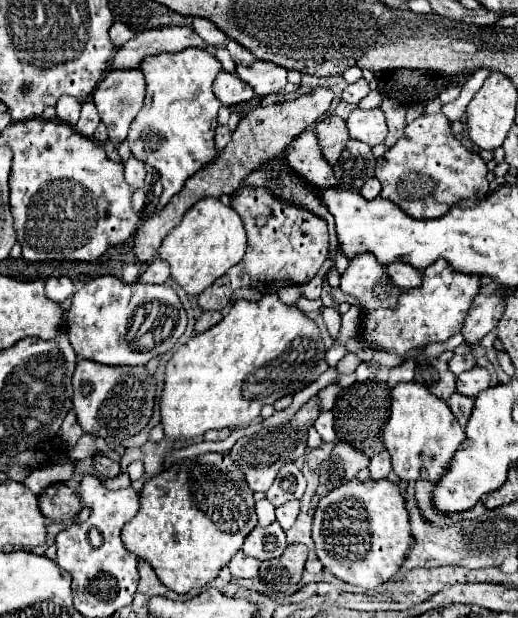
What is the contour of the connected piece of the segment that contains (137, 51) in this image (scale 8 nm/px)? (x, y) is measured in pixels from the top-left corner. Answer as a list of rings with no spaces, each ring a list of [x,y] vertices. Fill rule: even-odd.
[[[161,27],[161,29],[149,29],[133,37],[129,43],[119,47],[115,51],[115,57],[111,59],[109,69],[137,69],[139,63],[147,55],[157,55],[157,53],[177,53],[189,47],[199,47],[199,49],[209,49],[207,43],[191,29],[191,27]]]

